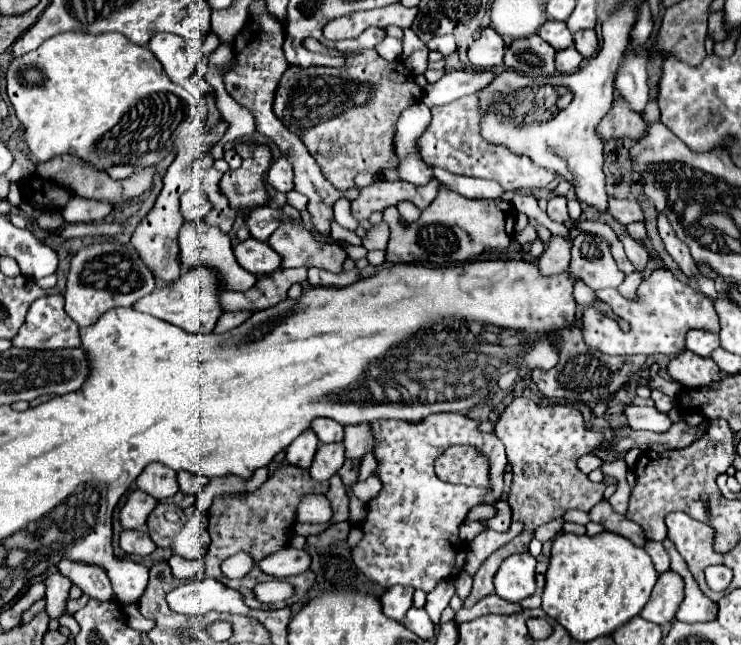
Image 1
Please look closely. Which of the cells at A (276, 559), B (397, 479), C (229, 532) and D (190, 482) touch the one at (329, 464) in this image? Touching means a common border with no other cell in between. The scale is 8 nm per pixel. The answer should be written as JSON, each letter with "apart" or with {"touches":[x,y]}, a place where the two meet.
{"A":"apart","B":"apart","C":{"touches":[316,479]},"D":"apart"}

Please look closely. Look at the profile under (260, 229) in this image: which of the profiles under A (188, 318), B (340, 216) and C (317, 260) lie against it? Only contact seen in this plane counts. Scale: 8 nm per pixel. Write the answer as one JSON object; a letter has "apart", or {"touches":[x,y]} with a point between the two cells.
{"A":"apart","B":"apart","C":{"touches":[276,230]}}

